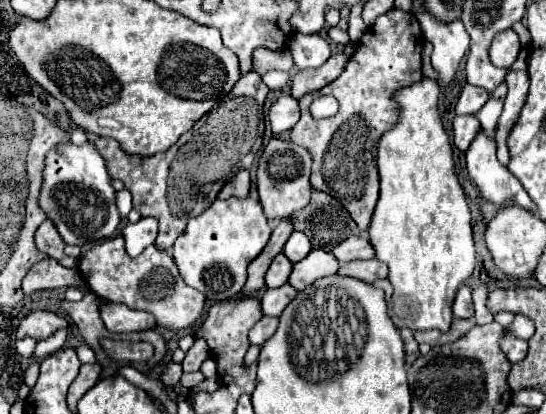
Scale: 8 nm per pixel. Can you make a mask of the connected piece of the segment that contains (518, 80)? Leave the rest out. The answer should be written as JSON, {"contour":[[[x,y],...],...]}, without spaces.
{"contour":[[[510,70],[506,86],[508,86],[508,96],[504,100],[504,112],[502,112],[500,120],[498,120],[498,132],[496,132],[498,160],[502,164],[506,164],[510,160],[508,146],[506,146],[506,136],[510,134],[512,126],[516,124],[516,120],[520,116],[520,110],[522,110],[522,106],[526,102],[528,86],[530,86],[528,72],[512,72]]]}

